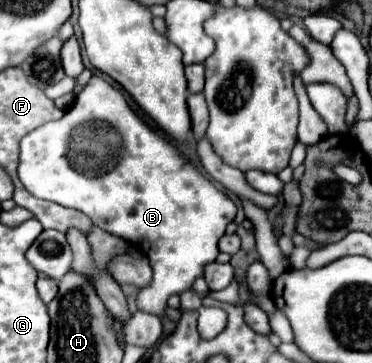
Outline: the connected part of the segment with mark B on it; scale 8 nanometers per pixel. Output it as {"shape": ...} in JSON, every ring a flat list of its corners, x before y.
{"shape":[[92,76,88,86,76,96,64,118,48,122,20,142,20,182,42,200,52,200,60,206,74,208,92,222,128,242,140,242,140,248,148,248,146,256,154,270,150,286,138,294,138,308,156,316,165,316,166,300,172,294,180,294,202,276,204,266,218,256,218,240,224,236,226,226,236,216,236,204,184,156,176,144,164,134,144,122,126,102,124,94,108,84,100,76]]}

